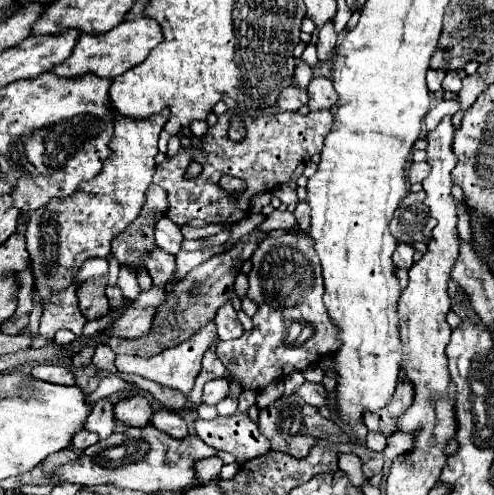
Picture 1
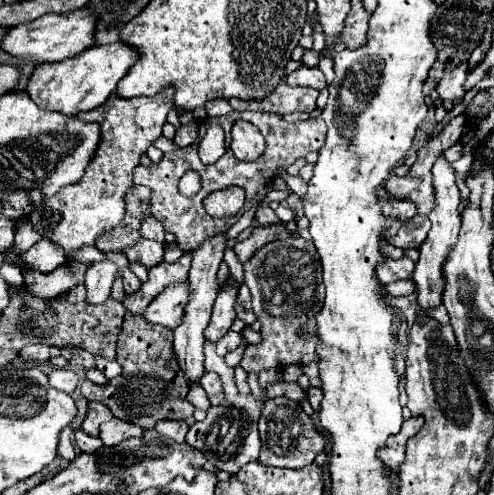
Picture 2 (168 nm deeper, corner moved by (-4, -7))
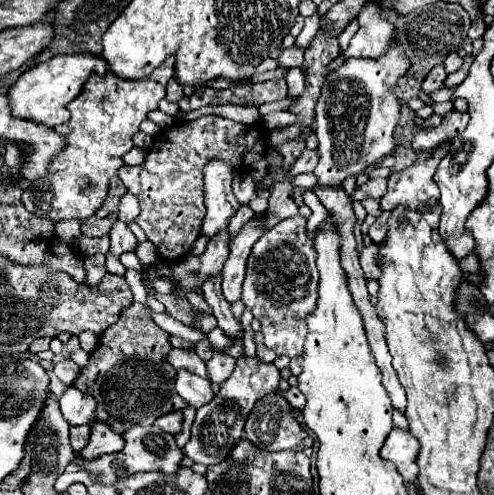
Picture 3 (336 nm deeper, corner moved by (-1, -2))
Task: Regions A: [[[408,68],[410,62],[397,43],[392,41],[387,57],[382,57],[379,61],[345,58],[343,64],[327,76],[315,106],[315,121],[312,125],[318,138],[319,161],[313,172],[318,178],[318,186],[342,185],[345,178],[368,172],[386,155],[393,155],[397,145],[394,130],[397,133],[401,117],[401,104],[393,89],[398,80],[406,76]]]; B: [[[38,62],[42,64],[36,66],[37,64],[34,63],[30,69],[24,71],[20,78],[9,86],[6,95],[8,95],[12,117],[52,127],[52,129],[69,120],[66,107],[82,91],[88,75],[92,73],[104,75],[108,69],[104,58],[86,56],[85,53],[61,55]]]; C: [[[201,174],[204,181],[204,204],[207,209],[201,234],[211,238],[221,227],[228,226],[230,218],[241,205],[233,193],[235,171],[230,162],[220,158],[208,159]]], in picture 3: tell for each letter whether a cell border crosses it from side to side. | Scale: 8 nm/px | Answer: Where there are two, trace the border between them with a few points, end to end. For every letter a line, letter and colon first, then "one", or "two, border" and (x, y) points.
A: one
B: one
C: one

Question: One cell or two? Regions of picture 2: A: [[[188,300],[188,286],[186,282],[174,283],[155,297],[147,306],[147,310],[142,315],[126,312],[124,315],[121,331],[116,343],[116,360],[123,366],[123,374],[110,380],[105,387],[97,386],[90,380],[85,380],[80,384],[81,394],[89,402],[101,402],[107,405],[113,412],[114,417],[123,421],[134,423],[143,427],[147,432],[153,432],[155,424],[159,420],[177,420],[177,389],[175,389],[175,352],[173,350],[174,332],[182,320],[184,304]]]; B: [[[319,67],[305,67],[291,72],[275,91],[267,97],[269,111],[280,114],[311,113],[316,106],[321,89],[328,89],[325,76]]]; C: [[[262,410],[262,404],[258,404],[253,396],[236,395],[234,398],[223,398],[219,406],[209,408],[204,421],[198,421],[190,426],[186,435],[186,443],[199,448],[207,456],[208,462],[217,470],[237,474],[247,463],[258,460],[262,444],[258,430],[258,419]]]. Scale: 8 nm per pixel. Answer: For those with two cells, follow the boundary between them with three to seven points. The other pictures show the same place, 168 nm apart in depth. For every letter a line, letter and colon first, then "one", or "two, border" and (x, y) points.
A: two, border (142, 313), (142, 317), (152, 325), (168, 327), (172, 330)
B: two, border (285, 79), (289, 85), (306, 85), (318, 91)
C: one

